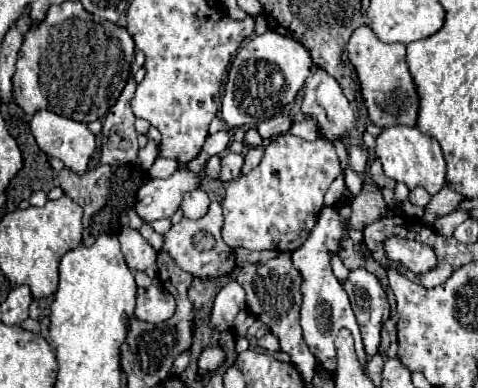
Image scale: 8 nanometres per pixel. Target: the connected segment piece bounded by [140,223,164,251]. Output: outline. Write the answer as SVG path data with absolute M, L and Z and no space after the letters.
M148 223L141 226L140 233L155 250L160 251L162 249L163 236L152 230L148 232Z

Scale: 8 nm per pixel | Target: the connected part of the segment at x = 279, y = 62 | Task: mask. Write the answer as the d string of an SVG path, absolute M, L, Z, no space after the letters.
M267 31L245 41L233 59L233 65L227 75L221 117L231 127L255 127L257 121L265 121L277 115L287 103L291 103L297 91L305 85L311 73L311 55L309 51L295 39L279 35L275 31Z

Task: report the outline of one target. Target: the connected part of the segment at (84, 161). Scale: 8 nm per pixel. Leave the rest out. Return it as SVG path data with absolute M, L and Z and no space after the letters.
M43 109L43 111L37 111L33 115L29 127L31 127L31 133L33 133L37 145L41 147L41 151L45 151L51 157L61 159L65 163L65 167L71 169L73 173L87 171L89 159L95 153L95 135L87 129L85 123L77 123L69 117L61 117L61 115L55 115L55 113Z

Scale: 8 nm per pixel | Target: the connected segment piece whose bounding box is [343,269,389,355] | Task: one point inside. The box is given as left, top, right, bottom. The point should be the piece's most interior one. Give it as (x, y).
(369, 301)

